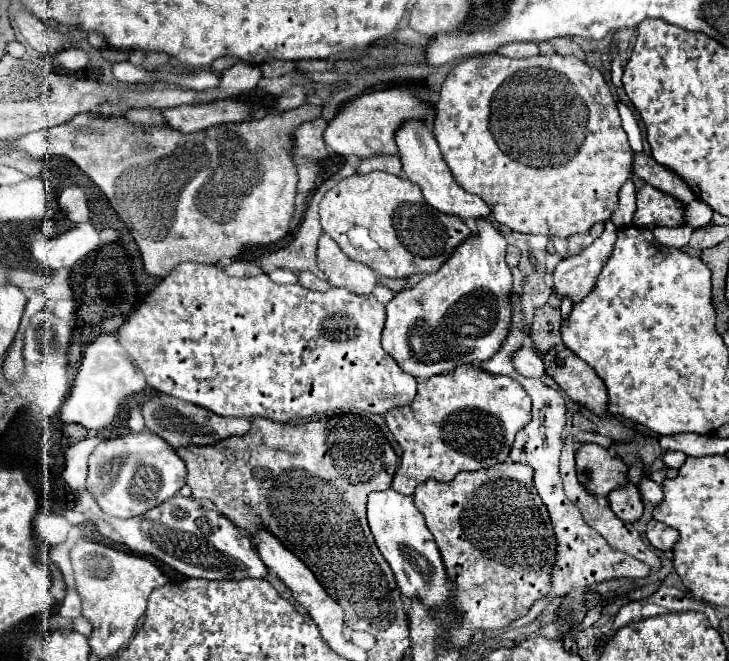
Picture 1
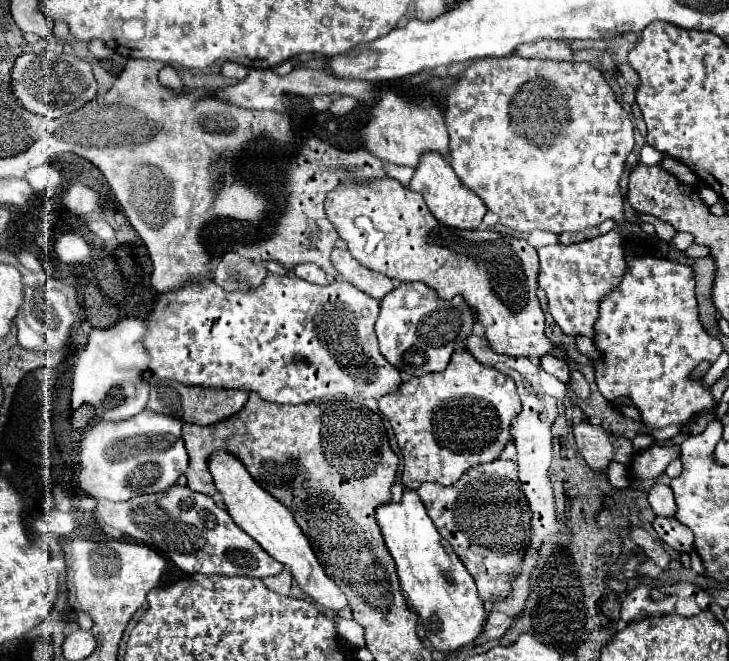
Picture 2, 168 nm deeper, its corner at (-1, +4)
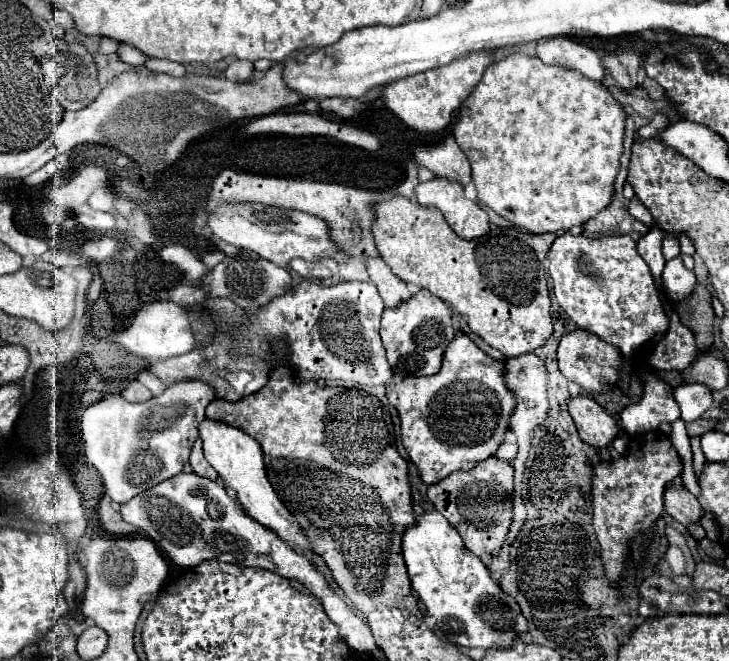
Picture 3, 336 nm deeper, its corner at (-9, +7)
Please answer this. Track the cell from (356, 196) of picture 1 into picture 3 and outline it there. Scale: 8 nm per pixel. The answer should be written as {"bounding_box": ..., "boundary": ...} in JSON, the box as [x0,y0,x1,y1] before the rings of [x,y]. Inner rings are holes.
{"bounding_box":[372,197,556,357],"boundary":[[[394,197],[390,201],[374,205],[376,221],[372,233],[378,245],[378,251],[386,265],[402,277],[406,283],[416,283],[420,289],[430,291],[442,299],[448,307],[466,315],[468,327],[480,335],[490,347],[502,351],[506,357],[518,357],[524,353],[542,347],[552,333],[552,315],[550,315],[550,295],[546,287],[546,251],[550,249],[556,233],[528,235],[520,229],[492,229],[484,239],[466,241],[460,239],[448,225],[438,209],[422,209],[416,201],[406,201],[404,197]]]}

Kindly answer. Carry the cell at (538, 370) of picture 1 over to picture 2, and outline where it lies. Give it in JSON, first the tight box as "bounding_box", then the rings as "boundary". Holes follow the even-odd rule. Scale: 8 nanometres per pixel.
{"bounding_box":[540,356,570,384],"boundary":[[[542,356],[540,358],[540,368],[544,372],[556,376],[564,384],[568,384],[568,380],[570,380],[570,368],[568,368],[568,364],[562,362],[562,360],[558,360],[558,358],[554,358],[554,356]]]}

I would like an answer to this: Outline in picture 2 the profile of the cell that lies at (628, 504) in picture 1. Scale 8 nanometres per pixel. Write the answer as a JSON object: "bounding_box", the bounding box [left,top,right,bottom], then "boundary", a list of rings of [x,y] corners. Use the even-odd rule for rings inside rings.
{"bounding_box":[606,462,630,490],"boundary":[[[612,462],[606,470],[606,476],[608,476],[612,488],[616,488],[616,490],[626,490],[630,486],[630,472],[628,472],[628,466],[624,466],[624,464]]]}

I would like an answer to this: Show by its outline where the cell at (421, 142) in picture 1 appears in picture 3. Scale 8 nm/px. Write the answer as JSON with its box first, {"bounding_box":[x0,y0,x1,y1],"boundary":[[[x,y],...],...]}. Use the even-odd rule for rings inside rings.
{"bounding_box":[416,177,490,239],"boundary":[[[444,177],[420,183],[416,187],[416,201],[424,207],[440,209],[446,223],[462,239],[478,239],[490,229],[486,211],[466,199],[462,185],[450,183]]]}

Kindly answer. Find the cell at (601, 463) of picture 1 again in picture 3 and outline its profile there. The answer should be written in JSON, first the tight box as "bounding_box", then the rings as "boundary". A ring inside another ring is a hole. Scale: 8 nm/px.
{"bounding_box":[568,395,620,447],"boundary":[[[588,395],[568,399],[568,411],[576,423],[582,441],[594,447],[606,447],[620,433],[616,421]]]}

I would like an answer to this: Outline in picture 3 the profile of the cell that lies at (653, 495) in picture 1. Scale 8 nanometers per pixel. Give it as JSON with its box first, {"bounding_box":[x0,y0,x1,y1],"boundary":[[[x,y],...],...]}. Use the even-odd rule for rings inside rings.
{"bounding_box":[664,487,704,525],"boundary":[[[668,487],[664,493],[666,513],[682,525],[698,523],[704,515],[700,501],[686,487]]]}

